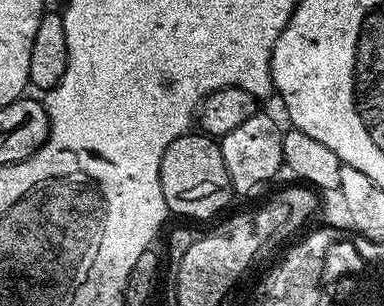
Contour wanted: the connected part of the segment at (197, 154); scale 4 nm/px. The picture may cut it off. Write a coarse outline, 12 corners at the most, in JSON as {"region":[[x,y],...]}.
{"region":[[184,133],[162,155],[169,214],[204,221],[234,201],[220,142]]}

